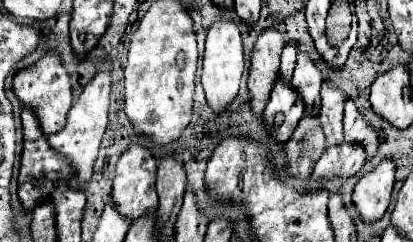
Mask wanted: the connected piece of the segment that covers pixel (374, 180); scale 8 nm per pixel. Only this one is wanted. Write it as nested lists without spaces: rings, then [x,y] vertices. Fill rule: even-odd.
[[[384,159],[372,173],[358,181],[352,203],[356,205],[364,223],[374,223],[384,217],[392,199],[394,183],[394,163],[390,159]]]

